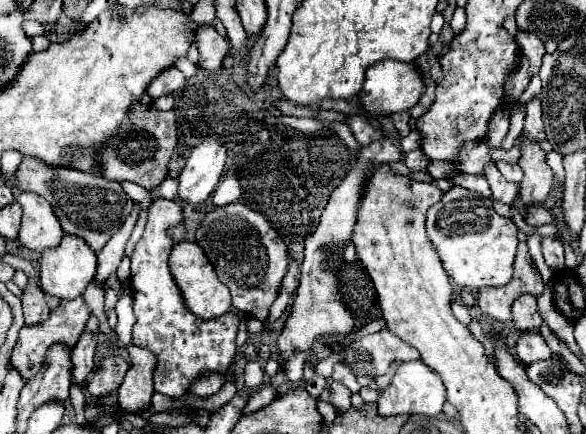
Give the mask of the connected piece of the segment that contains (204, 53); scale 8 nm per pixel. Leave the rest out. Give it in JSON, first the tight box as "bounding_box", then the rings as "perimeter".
{"bounding_box":[196,26,228,72],"perimeter":[[[200,26],[196,30],[196,44],[200,50],[200,68],[218,72],[228,54],[228,40],[212,26]]]}

